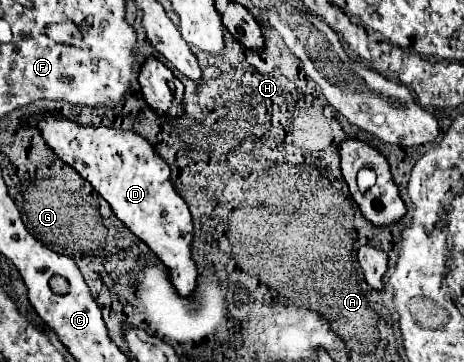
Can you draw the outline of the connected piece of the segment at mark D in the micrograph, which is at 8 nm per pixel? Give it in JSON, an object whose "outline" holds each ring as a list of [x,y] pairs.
{"outline":[[[51,112],[45,118],[35,116],[31,120],[39,124],[49,148],[91,182],[97,194],[109,202],[113,214],[155,252],[161,264],[169,270],[169,280],[177,294],[191,298],[197,286],[197,266],[191,256],[193,220],[189,206],[169,180],[171,170],[167,162],[153,150],[153,146],[135,132],[107,126],[79,126],[67,118],[59,120]]]}

